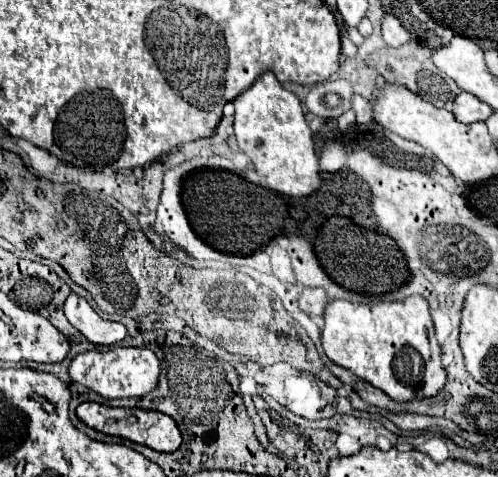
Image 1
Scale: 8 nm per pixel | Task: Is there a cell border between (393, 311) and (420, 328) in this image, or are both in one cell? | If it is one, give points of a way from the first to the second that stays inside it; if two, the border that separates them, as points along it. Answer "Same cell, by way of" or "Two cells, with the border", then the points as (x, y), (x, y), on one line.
Same cell, by way of (405, 315)

